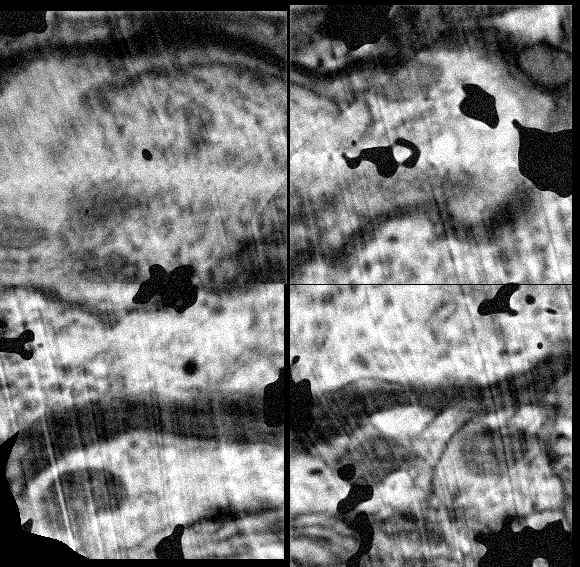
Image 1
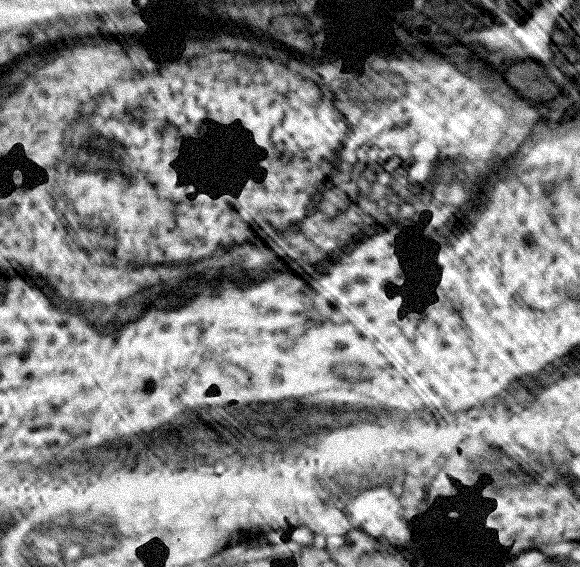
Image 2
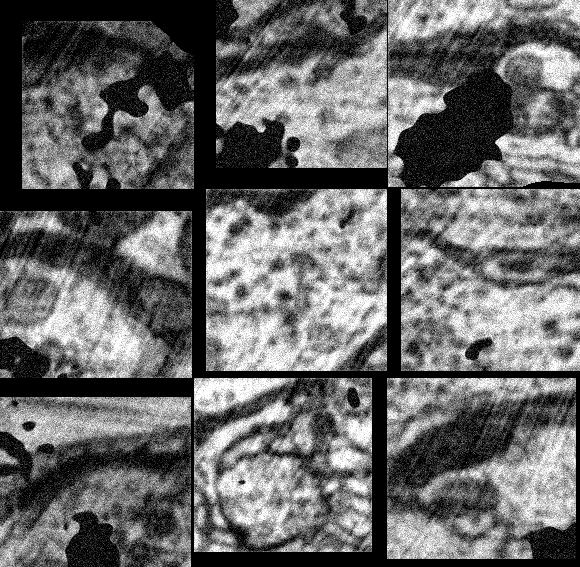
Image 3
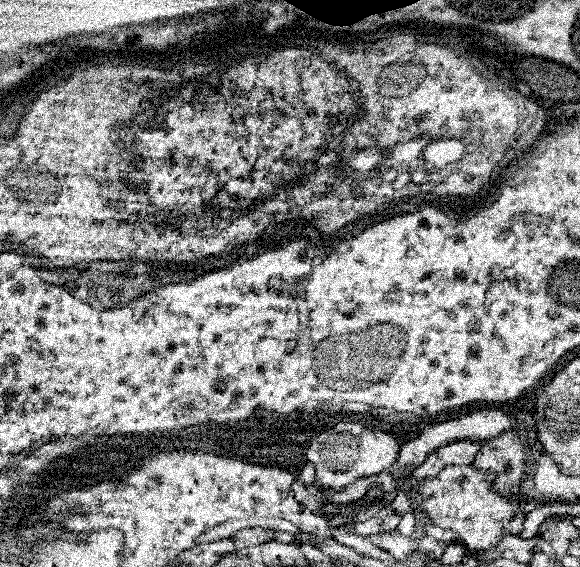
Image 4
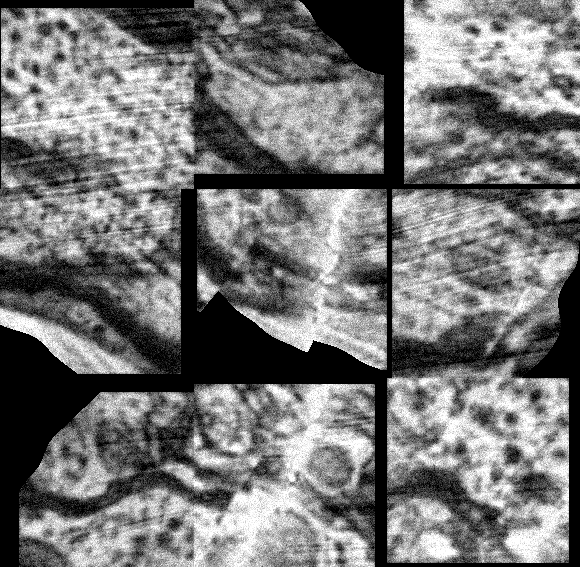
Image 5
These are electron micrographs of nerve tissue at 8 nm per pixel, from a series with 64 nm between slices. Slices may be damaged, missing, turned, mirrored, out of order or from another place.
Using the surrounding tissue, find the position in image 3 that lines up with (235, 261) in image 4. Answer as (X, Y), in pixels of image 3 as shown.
(246, 62)

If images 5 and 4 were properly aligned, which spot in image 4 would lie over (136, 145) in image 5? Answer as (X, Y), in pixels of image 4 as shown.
(75, 338)

